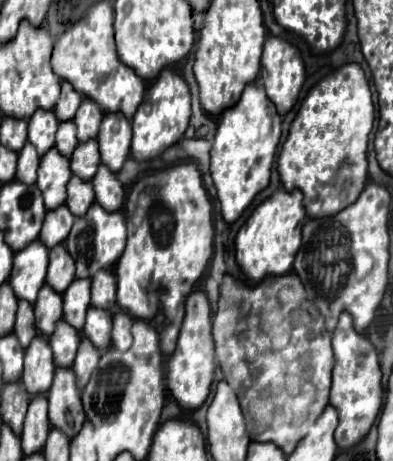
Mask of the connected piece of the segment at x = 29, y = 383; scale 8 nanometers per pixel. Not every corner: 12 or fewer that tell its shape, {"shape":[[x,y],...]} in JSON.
{"shape":[[40,335],[26,349],[22,381],[30,397],[48,393],[56,365]]}

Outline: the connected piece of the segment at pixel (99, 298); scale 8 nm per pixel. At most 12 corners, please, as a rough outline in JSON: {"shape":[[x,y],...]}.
{"shape":[[102,269],[92,279],[92,307],[110,309],[116,279]]}

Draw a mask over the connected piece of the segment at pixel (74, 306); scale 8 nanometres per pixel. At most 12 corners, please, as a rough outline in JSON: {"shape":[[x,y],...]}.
{"shape":[[90,281],[66,289],[64,321],[82,333],[90,307]]}

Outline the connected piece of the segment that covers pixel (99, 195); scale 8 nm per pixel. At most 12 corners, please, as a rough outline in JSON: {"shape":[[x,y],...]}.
{"shape":[[106,165],[92,185],[96,203],[108,213],[122,209],[124,187]]}

